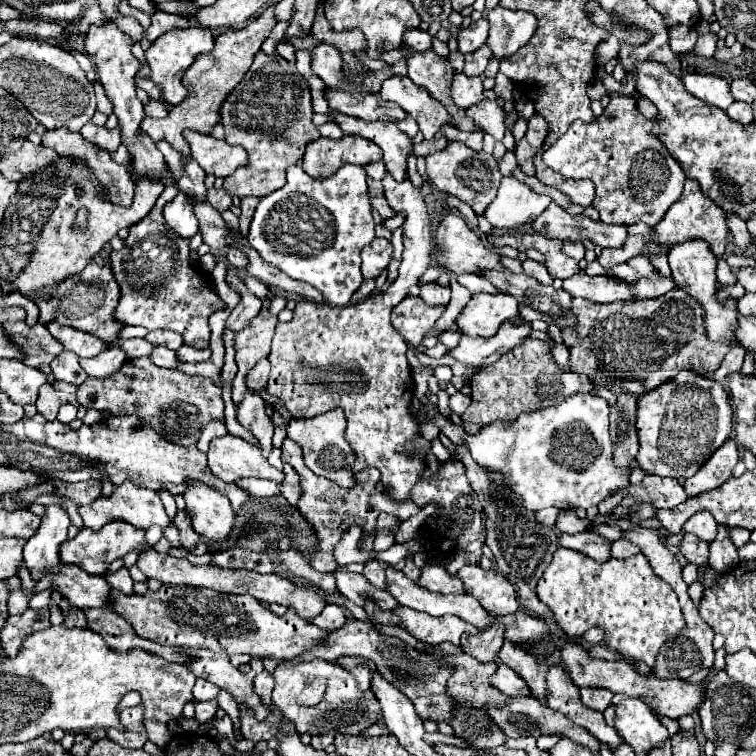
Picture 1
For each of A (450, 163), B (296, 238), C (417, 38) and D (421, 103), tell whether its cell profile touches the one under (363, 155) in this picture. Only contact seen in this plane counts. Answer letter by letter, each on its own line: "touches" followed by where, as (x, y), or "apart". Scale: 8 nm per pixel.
A: apart
B: touches (329, 175)
C: apart
D: apart

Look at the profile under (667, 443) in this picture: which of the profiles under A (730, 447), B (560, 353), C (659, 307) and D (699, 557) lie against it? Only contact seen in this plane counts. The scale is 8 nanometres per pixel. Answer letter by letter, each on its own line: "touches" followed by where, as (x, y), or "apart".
A: touches (709, 457)
B: apart
C: touches (674, 379)
D: apart

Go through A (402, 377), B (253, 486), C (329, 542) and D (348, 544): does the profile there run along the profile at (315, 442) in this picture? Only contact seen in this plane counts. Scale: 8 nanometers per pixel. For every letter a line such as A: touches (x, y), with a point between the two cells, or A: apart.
A: touches (345, 433)
B: apart
C: touches (317, 473)
D: apart

